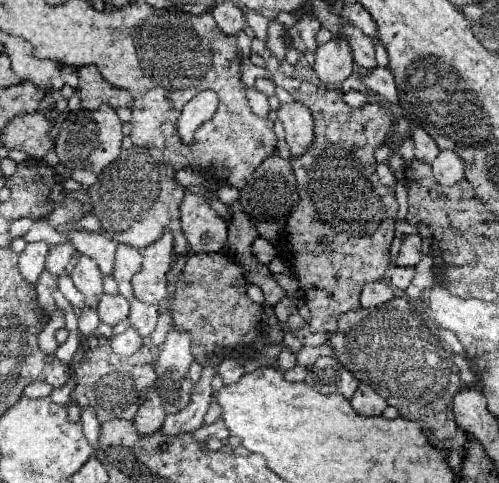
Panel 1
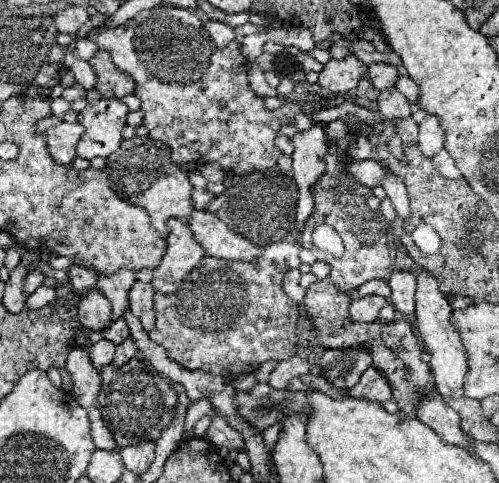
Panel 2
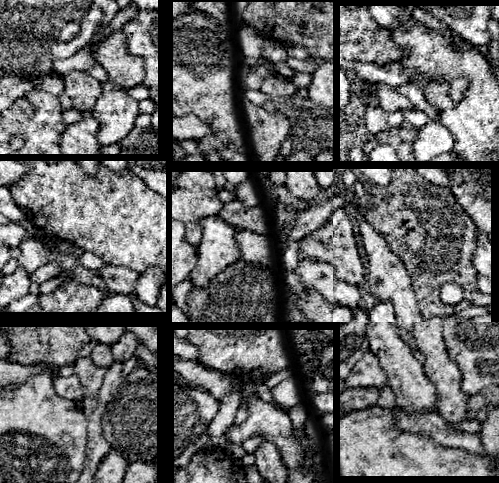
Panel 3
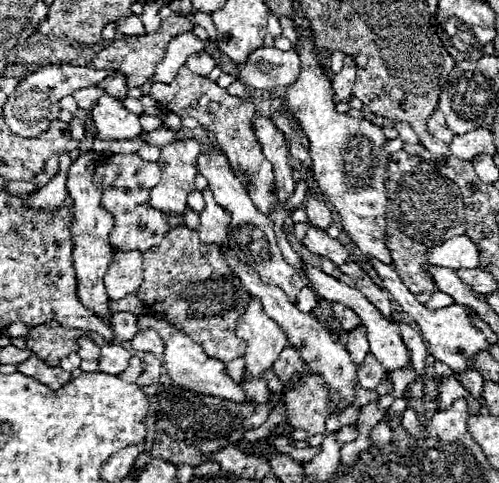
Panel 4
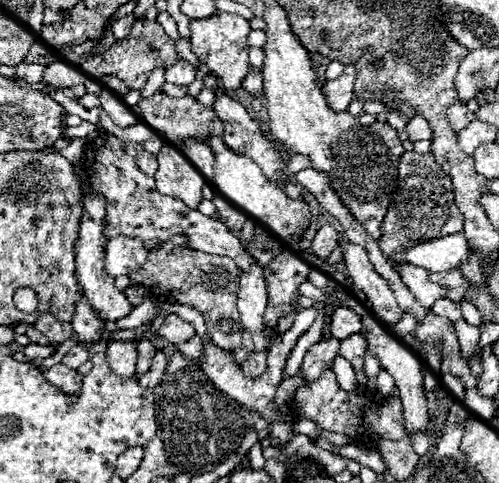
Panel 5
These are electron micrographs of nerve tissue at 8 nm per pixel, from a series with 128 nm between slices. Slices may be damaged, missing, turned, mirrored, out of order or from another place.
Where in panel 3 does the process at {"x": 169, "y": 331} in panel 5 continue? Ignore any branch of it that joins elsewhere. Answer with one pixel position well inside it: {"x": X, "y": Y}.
{"x": 119, "y": 280}

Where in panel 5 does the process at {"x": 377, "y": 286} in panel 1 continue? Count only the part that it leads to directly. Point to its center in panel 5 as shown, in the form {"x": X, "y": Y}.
{"x": 345, "y": 323}

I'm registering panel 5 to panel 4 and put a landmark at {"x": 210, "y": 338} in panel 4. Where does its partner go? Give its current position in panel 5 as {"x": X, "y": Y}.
{"x": 219, "y": 319}

